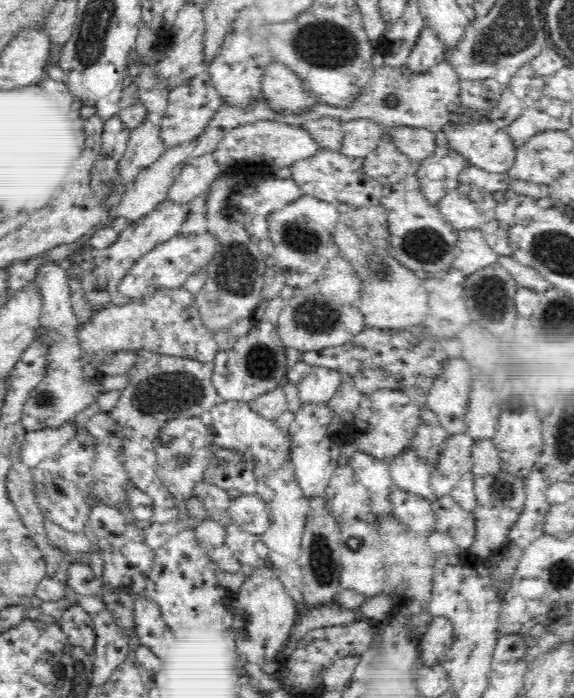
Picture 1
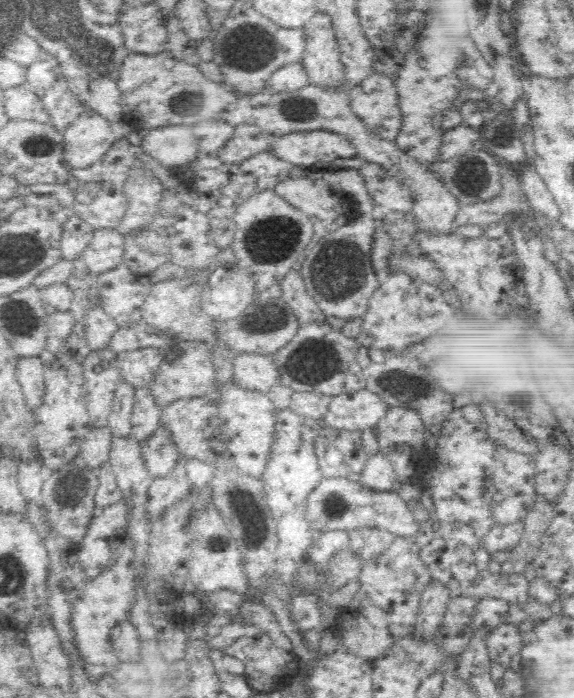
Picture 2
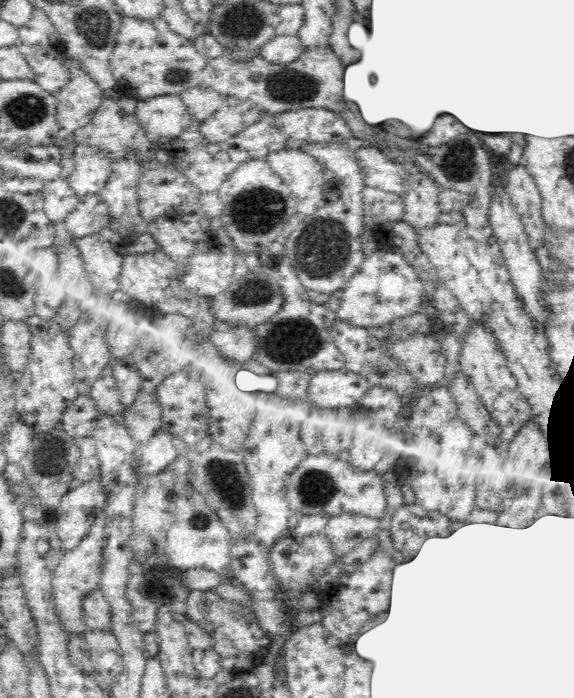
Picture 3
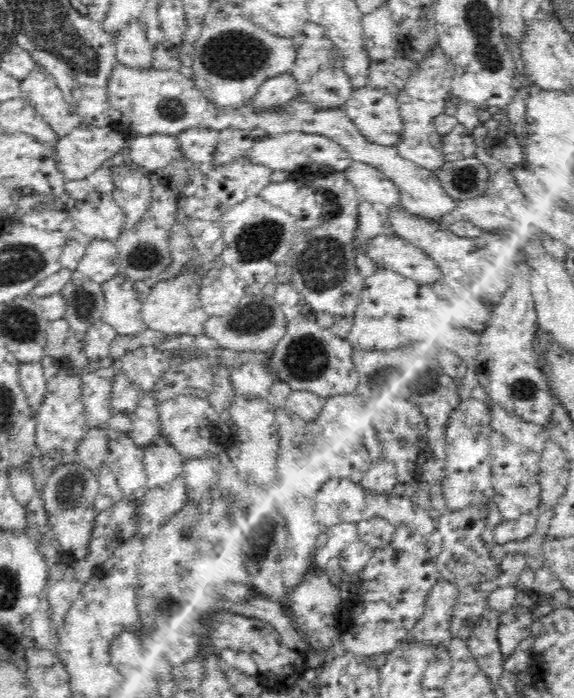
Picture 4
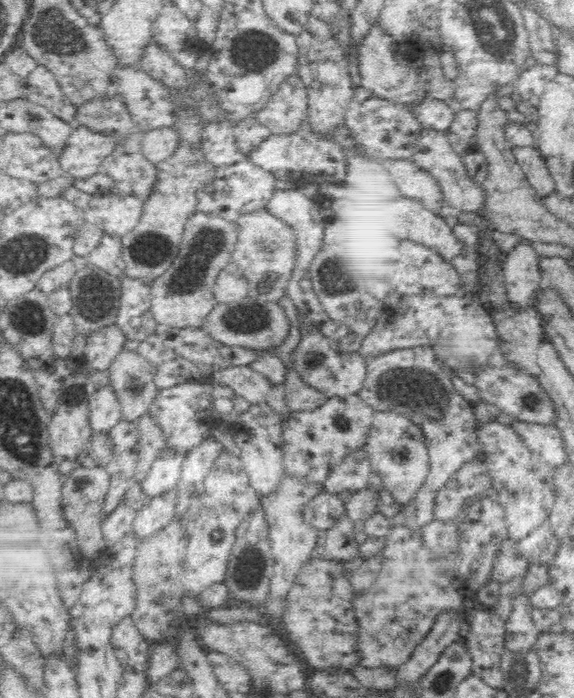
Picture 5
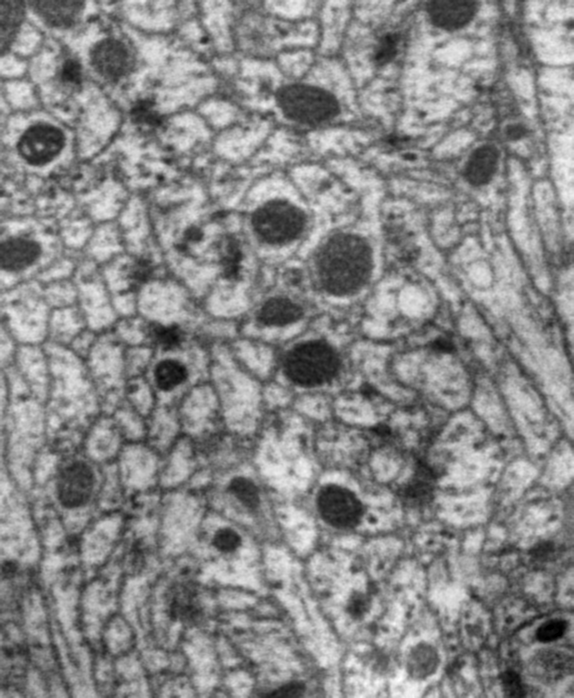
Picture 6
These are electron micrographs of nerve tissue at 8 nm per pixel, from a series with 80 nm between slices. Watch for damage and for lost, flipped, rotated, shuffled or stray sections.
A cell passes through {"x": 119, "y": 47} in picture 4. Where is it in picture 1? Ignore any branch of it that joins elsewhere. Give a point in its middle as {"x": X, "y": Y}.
{"x": 427, "y": 51}

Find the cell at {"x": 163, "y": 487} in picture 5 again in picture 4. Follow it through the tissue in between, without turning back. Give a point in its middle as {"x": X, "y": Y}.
{"x": 163, "y": 462}

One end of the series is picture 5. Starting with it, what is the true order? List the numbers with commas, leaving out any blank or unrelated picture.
5, 1, 4, 2, 3, 6

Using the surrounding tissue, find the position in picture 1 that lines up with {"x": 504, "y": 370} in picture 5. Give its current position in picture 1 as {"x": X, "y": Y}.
{"x": 69, "y": 379}

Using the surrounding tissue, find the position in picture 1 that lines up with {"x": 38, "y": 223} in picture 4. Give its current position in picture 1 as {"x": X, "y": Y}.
{"x": 534, "y": 212}

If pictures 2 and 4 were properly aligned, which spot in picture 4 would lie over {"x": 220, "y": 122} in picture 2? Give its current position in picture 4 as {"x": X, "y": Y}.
{"x": 205, "y": 128}

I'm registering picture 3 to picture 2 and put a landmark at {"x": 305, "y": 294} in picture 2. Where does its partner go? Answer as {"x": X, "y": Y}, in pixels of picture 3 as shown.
{"x": 287, "y": 271}

